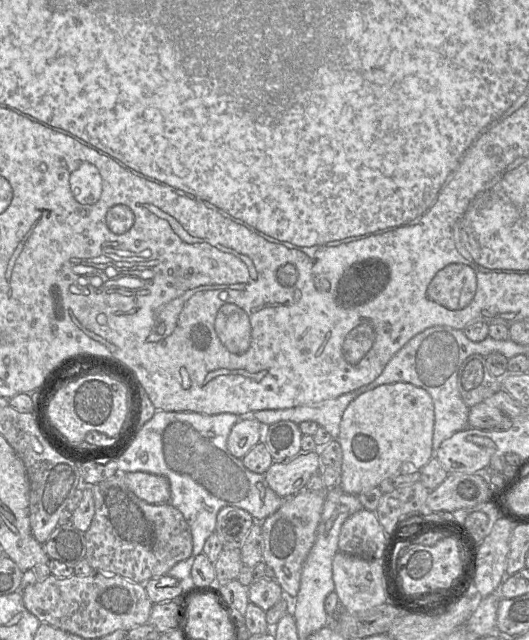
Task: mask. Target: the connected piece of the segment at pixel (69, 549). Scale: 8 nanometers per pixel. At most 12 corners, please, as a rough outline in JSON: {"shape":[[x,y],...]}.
{"shape":[[57,526],[43,544],[50,559],[74,567],[85,558],[84,532]]}

